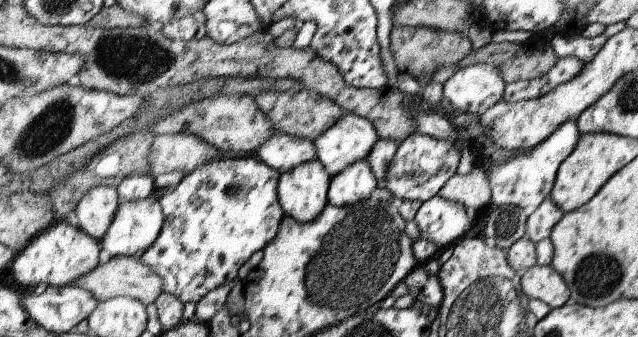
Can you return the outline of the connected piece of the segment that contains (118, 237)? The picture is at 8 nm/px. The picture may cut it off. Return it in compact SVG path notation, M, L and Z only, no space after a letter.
M150 194L149 198L145 198L145 200L133 200L133 202L120 200L115 220L107 228L107 234L101 238L103 244L102 263L109 262L115 256L133 257L137 252L139 254L145 252L147 248L151 248L151 244L155 244L155 240L159 238L164 226L165 214L162 212L161 202L155 198L155 194Z

